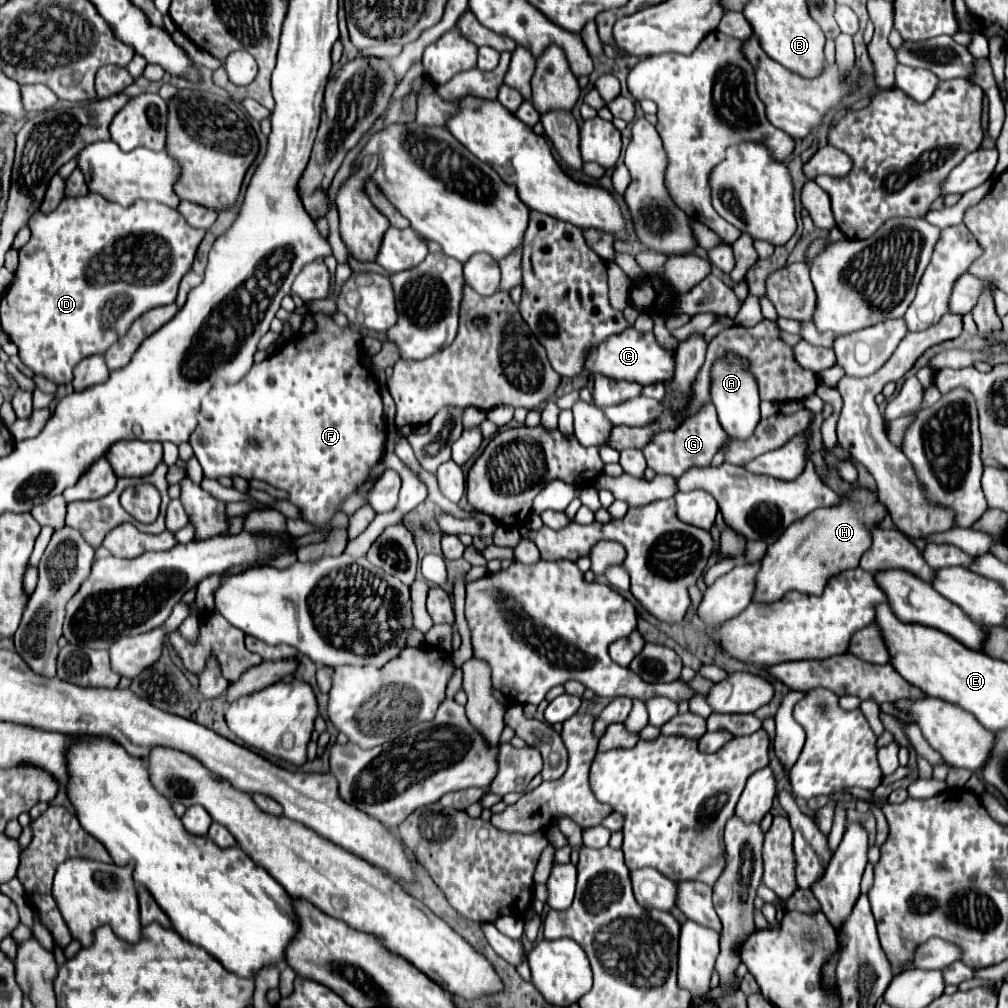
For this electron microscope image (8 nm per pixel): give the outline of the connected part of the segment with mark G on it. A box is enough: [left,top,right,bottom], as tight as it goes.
[643,403,727,477]

